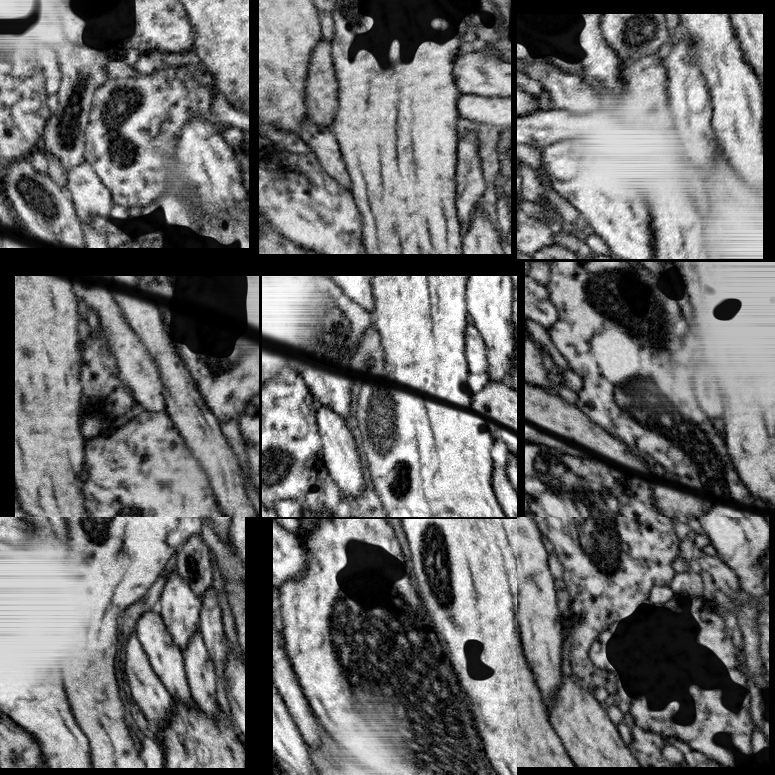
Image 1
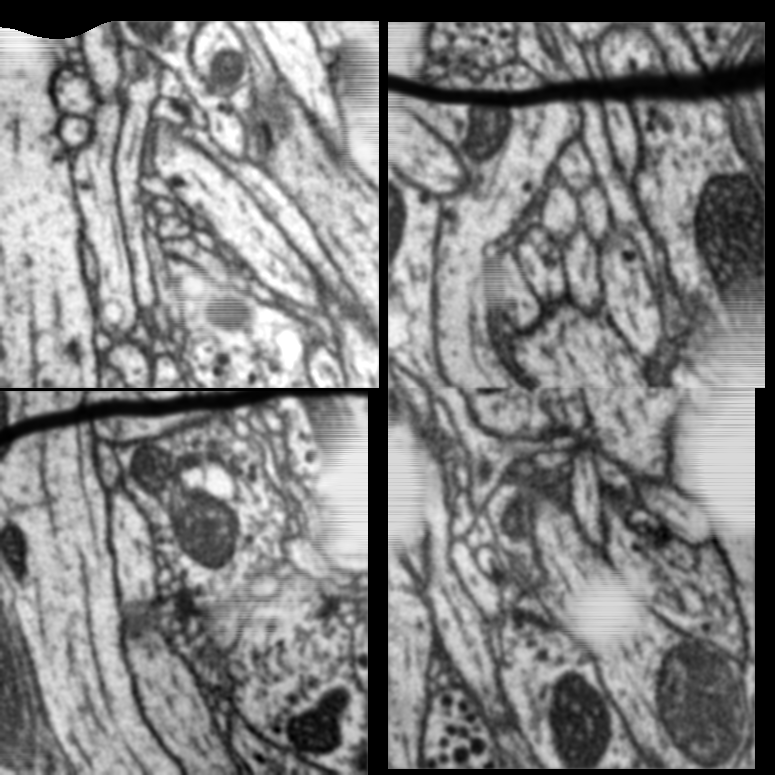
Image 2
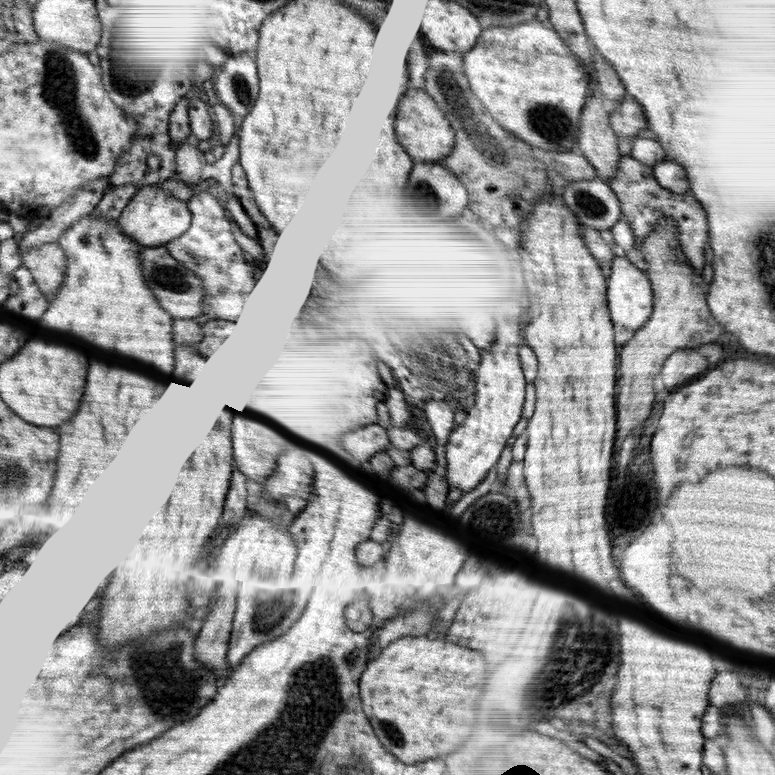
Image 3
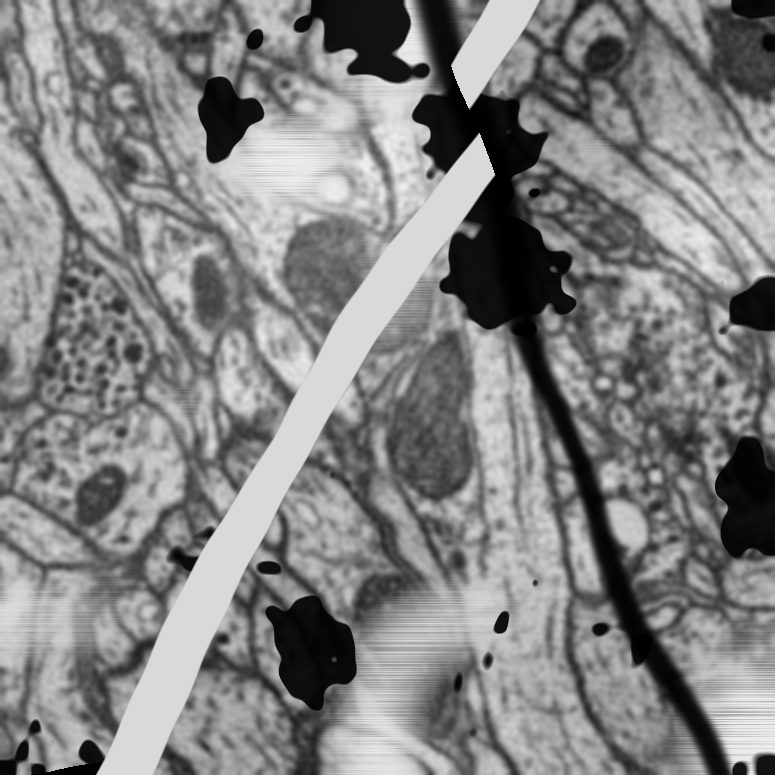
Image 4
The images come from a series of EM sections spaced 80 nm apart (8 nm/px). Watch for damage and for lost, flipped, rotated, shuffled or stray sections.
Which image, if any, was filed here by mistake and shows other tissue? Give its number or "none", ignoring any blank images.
3

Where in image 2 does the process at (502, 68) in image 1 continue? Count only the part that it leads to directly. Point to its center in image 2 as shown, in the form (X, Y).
(74, 94)

